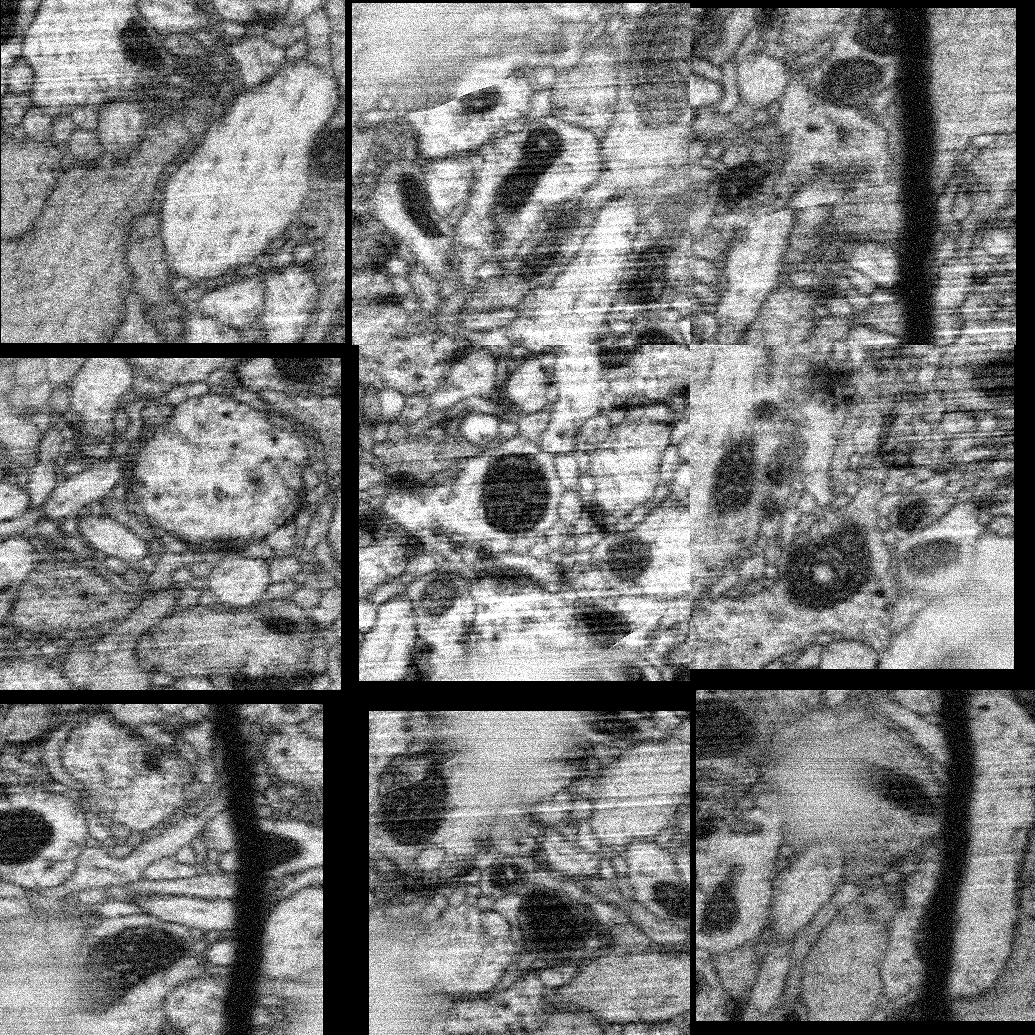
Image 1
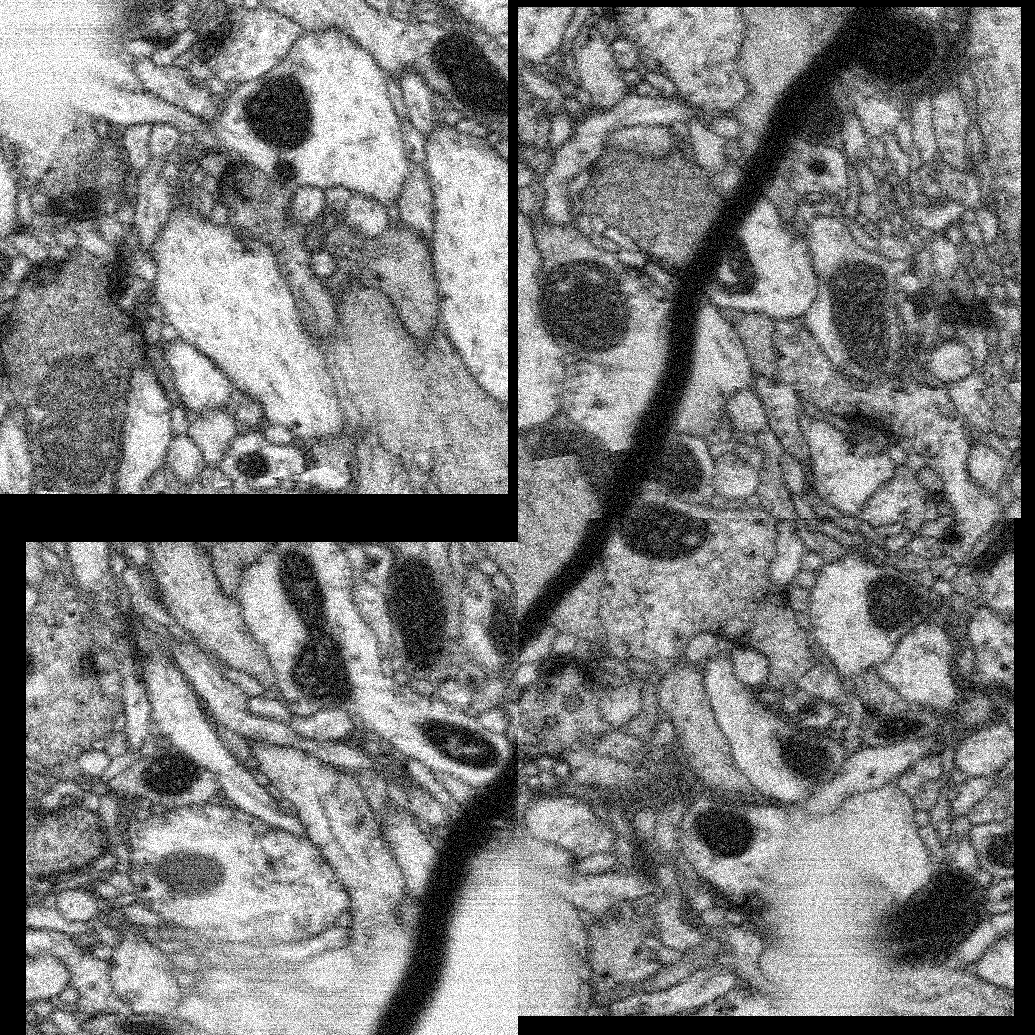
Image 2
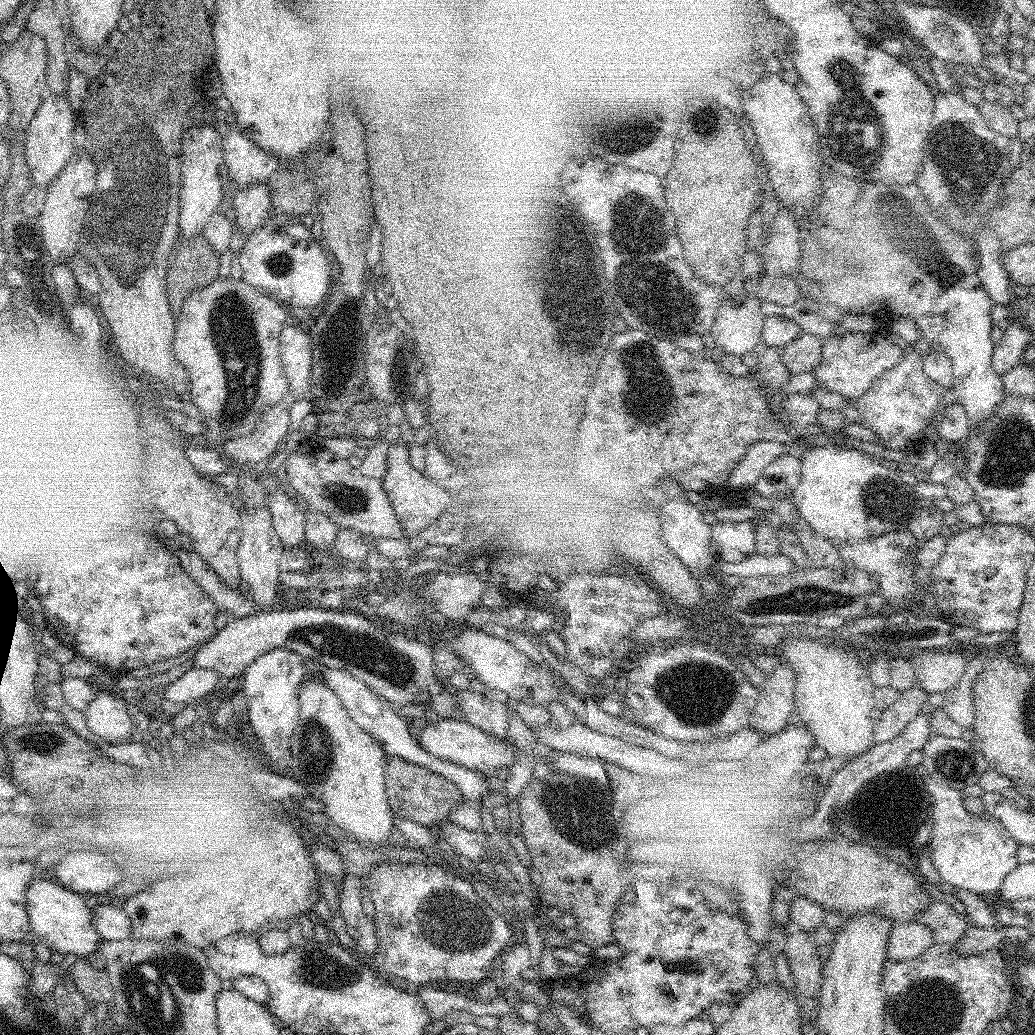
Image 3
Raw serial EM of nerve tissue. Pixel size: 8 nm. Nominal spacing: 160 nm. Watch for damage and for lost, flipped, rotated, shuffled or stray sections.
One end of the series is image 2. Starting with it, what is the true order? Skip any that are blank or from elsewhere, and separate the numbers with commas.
2, 3, 1

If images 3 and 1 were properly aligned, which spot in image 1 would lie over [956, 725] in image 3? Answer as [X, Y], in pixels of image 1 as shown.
[500, 841]

